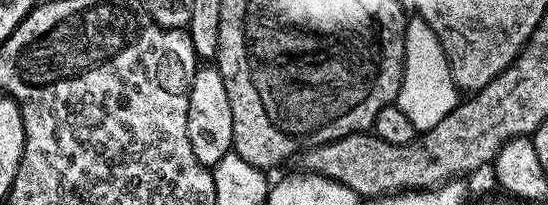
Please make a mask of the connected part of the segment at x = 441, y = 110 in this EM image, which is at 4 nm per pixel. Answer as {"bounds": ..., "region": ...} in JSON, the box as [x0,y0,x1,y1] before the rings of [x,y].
{"bounds":[397,18,461,130],"region":[[[415,18],[408,23],[403,51],[403,85],[399,87],[397,107],[417,130],[437,126],[460,103],[461,96],[451,77],[447,55],[443,53],[437,34],[424,20]]]}

